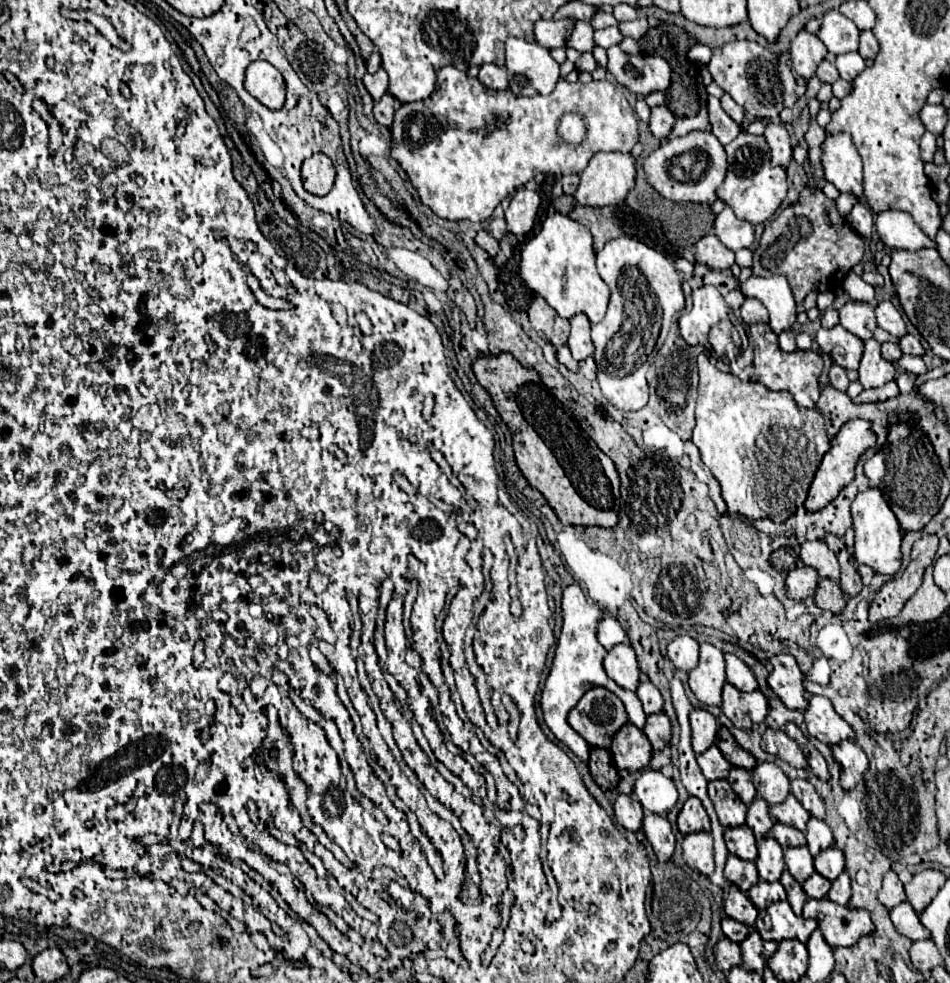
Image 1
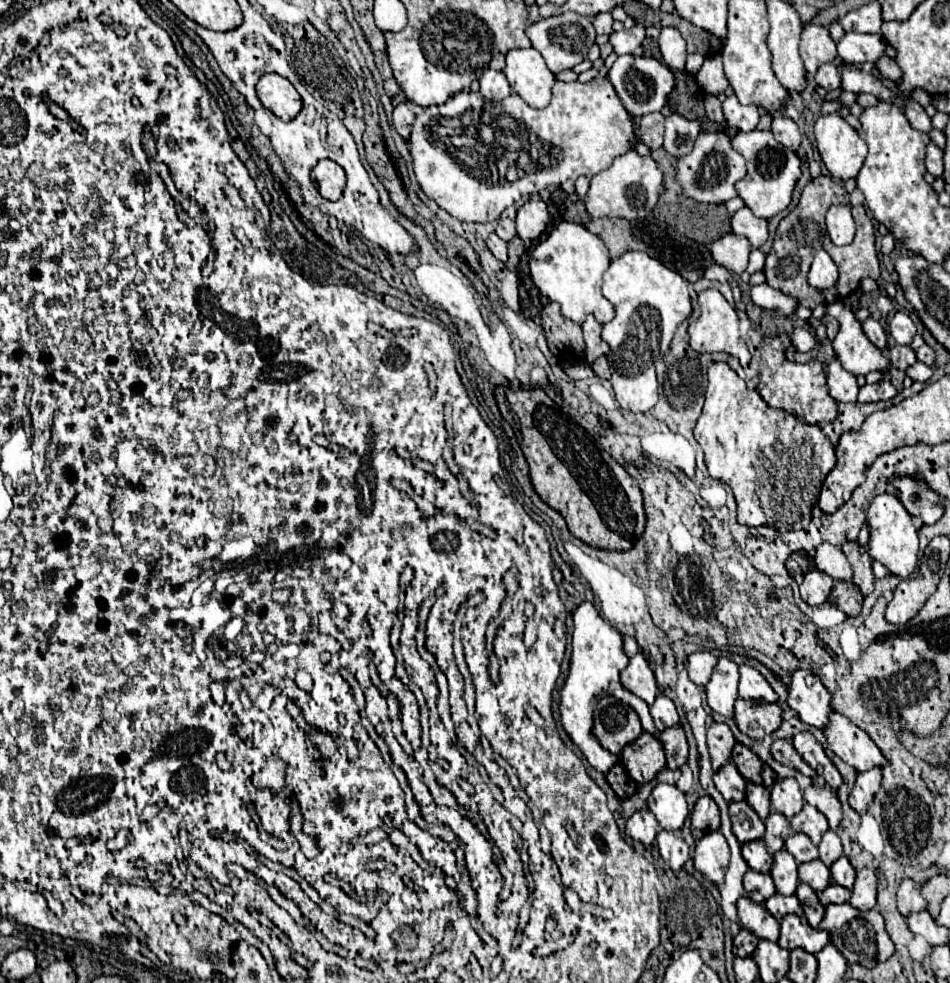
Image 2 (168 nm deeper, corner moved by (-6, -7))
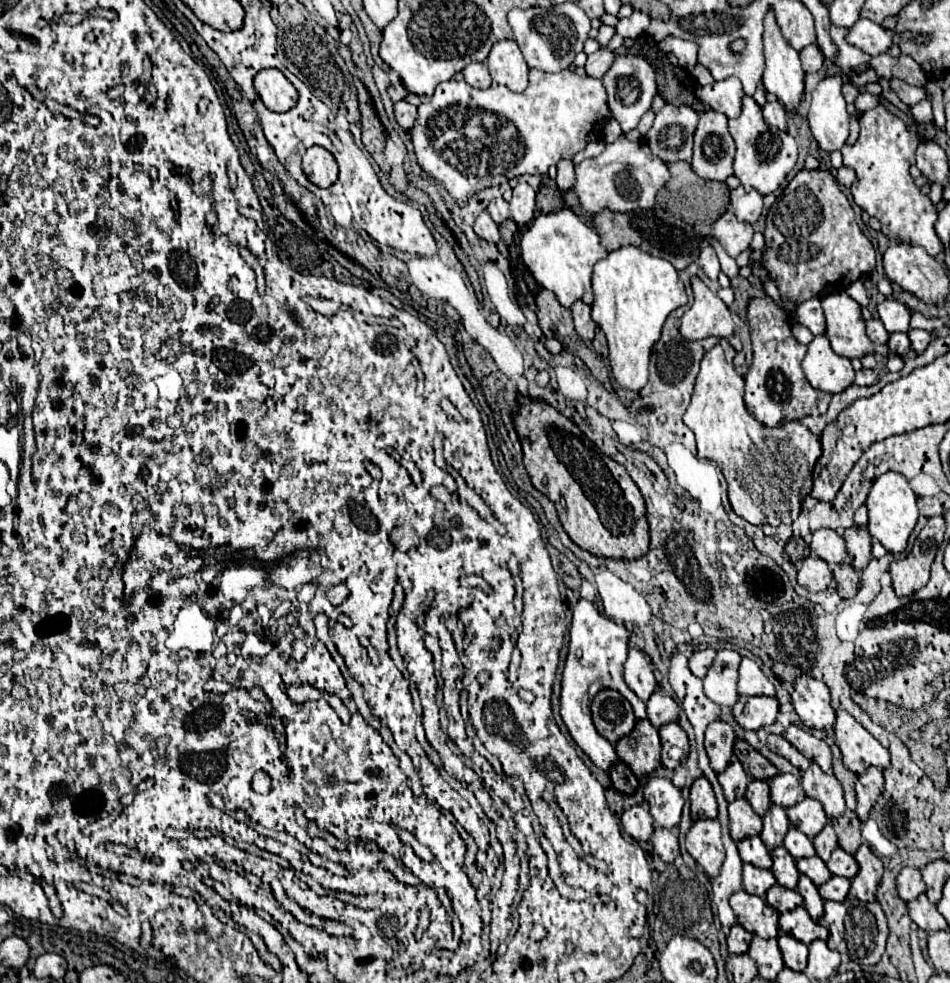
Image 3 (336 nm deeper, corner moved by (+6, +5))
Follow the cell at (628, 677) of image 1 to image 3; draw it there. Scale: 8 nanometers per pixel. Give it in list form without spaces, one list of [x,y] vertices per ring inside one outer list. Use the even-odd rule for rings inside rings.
[[[637,648],[629,650],[629,658],[625,662],[625,682],[643,702],[647,702],[649,696],[657,690],[653,664],[649,656]]]

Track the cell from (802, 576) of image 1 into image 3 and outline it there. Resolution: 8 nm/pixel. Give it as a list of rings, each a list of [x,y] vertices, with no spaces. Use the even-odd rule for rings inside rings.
[[[809,556],[803,560],[797,580],[801,586],[805,586],[809,592],[819,592],[825,590],[833,584],[833,572],[829,568],[829,564],[817,556]]]

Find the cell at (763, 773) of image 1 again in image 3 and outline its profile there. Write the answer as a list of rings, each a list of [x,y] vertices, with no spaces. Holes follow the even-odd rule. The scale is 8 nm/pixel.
[[[777,774],[769,784],[771,784],[771,800],[777,806],[791,808],[803,798],[799,780],[793,774]]]

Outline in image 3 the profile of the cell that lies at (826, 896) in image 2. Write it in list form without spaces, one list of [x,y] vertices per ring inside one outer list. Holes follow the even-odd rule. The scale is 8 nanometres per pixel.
[[[833,876],[829,882],[819,886],[819,894],[823,900],[833,900],[833,902],[843,902],[847,898],[847,892],[851,888],[851,880],[847,878],[837,878]]]

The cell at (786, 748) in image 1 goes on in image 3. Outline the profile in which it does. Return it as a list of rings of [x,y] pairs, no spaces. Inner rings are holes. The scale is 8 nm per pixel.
[[[771,734],[771,736],[767,738],[767,744],[769,744],[769,748],[771,748],[775,754],[787,758],[787,760],[789,760],[795,768],[799,768],[801,772],[805,772],[805,770],[809,768],[809,760],[807,760],[795,746],[791,746],[783,736]]]

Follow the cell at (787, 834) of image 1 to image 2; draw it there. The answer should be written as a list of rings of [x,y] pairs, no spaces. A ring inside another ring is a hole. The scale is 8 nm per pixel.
[[[793,832],[785,840],[785,848],[795,856],[797,862],[811,862],[811,860],[819,858],[817,846],[809,838],[805,838],[805,834],[801,834],[801,832]]]

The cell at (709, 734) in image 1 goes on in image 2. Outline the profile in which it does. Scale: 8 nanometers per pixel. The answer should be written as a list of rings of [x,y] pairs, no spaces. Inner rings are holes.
[[[713,722],[707,728],[707,744],[709,744],[709,754],[711,754],[713,770],[717,772],[729,760],[729,754],[731,754],[733,744],[735,744],[733,732],[729,730],[727,724]]]

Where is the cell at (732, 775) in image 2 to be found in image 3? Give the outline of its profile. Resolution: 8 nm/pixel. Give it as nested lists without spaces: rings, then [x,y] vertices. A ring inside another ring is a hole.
[[[733,758],[733,762],[729,764],[729,770],[725,770],[725,774],[719,774],[719,784],[723,786],[727,802],[743,798],[749,782],[751,782],[751,778],[747,778],[747,774],[737,758]]]

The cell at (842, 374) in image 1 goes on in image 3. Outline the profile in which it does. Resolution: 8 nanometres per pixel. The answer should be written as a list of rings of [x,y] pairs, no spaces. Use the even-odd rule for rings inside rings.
[[[819,334],[811,340],[803,360],[803,372],[813,388],[831,394],[847,390],[855,380],[851,360],[835,354],[825,334]]]

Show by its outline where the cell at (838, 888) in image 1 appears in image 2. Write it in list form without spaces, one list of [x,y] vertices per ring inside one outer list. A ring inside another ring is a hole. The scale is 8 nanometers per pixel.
[[[863,868],[857,872],[855,884],[851,888],[849,904],[861,912],[871,910],[875,906],[875,894],[877,894],[877,878],[875,872]]]

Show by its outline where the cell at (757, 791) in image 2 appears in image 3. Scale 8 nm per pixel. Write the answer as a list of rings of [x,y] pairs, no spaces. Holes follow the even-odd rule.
[[[753,780],[753,782],[749,784],[749,790],[747,790],[747,800],[749,800],[749,804],[753,806],[753,810],[755,810],[759,816],[765,816],[765,812],[767,812],[769,806],[771,806],[769,784],[767,784],[767,782],[761,782],[761,780]]]

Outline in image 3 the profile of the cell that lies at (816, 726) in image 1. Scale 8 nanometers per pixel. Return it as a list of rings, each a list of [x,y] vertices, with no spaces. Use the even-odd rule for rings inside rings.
[[[845,710],[837,712],[835,738],[845,768],[855,774],[865,774],[869,766],[887,768],[891,762],[887,748],[883,748],[851,714],[845,714]]]

